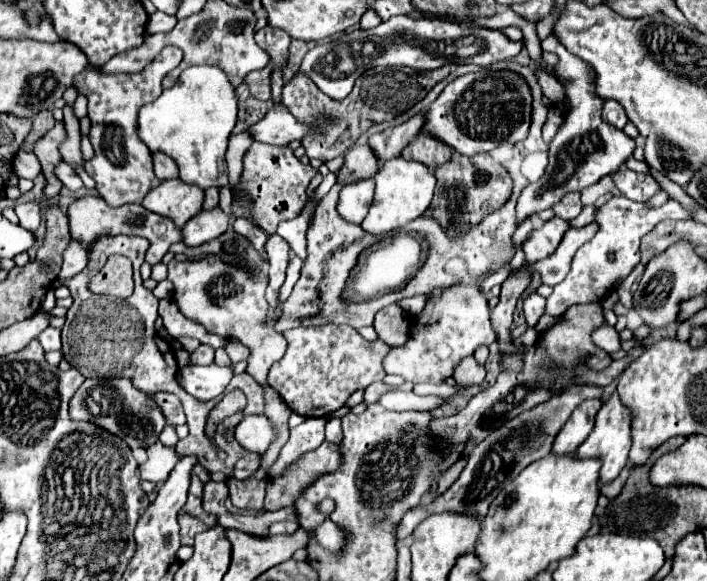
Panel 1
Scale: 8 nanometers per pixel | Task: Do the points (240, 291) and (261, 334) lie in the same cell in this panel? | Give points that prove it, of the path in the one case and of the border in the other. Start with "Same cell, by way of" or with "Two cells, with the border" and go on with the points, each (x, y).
Same cell, by way of (243, 313)

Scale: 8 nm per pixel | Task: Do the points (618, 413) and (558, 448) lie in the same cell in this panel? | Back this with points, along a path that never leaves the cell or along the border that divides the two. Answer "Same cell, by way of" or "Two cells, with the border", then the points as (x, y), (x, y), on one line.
Two cells, with the border (574, 454), (574, 452), (579, 448), (579, 445), (582, 445), (585, 442), (585, 439), (591, 434), (591, 431), (595, 426), (597, 413), (604, 404)

